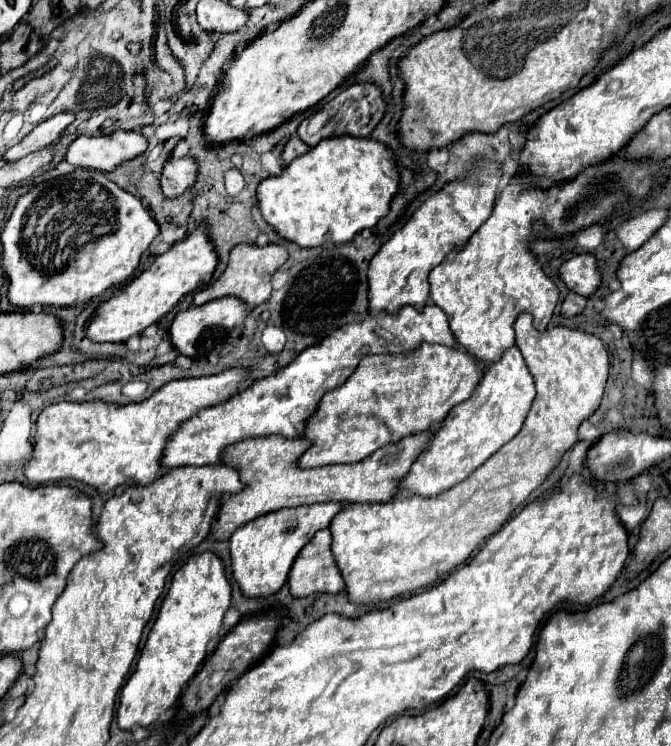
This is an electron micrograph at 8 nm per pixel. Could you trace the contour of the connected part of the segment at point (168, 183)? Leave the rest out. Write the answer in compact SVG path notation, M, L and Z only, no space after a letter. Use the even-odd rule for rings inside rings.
M183 156L183 158L169 158L165 162L163 168L163 176L161 176L161 188L163 194L167 198L175 198L179 194L183 194L187 188L191 188L195 184L197 178L197 160L193 160L191 156Z

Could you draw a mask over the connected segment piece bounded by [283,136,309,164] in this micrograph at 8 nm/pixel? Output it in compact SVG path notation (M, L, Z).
M295 136L295 138L291 138L291 140L285 144L285 150L283 150L283 162L285 162L285 164L291 164L297 156L303 156L307 150L309 150L309 148Z

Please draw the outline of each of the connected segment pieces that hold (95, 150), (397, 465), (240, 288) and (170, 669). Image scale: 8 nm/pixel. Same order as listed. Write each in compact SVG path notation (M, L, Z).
M117 130L109 136L79 136L69 146L65 160L73 166L111 172L145 150L147 138L141 130Z
M435 428L427 432L417 432L415 436L405 436L399 444L387 444L387 448L379 448L375 456L361 460L359 464L345 466L321 466L321 468L299 468L299 458L293 458L293 452L303 452L311 446L309 440L303 438L283 438L283 436L267 436L259 440L245 440L243 444L235 444L235 448L227 450L227 460L223 464L233 466L241 474L241 482L245 488L237 494L225 494L221 498L219 510L211 522L211 536L215 540L229 540L231 534L245 526L247 522L263 516L267 512L275 512L281 508L307 506L307 504L323 504L323 502L367 502L367 504L383 504L397 496L399 482L411 470L415 456L427 452Z
M239 244L231 250L231 258L229 258L229 266L227 270L221 274L221 278L217 282L213 282L211 286L199 290L195 294L195 304L205 304L209 300L215 300L219 296L239 296L241 300L245 300L251 308L263 304L269 296L271 296L271 278L273 274L287 262L289 252L285 246L279 244L267 244L267 246L257 246L257 244Z
M213 552L193 554L173 574L171 588L165 594L157 620L141 650L135 672L121 690L117 722L121 730L131 730L139 724L143 728L155 724L175 706L183 688L199 672L207 658L209 642L217 636L223 616L231 604L231 586L225 578L225 566Z

